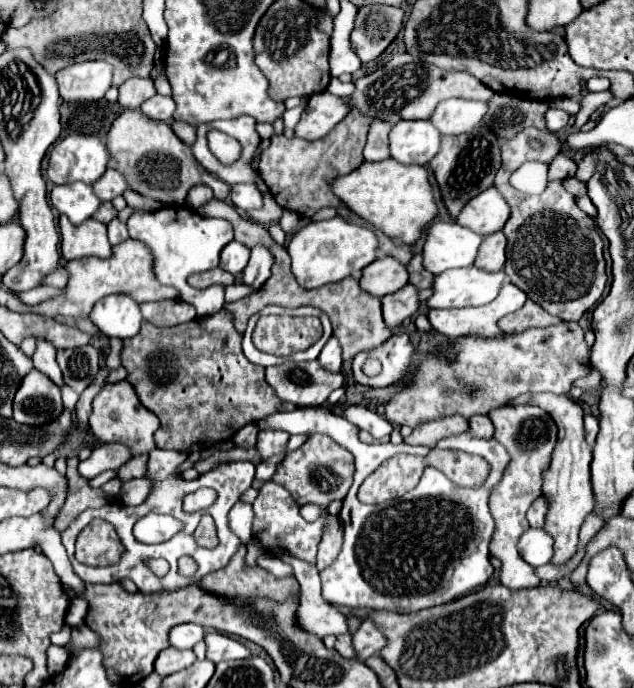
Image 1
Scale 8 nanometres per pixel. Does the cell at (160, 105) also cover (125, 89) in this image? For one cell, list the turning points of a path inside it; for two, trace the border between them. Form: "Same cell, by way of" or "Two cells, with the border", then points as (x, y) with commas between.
Two cells, with the border (140, 109), (141, 104), (145, 100), (152, 98), (153, 96), (155, 96), (155, 94), (158, 93)

